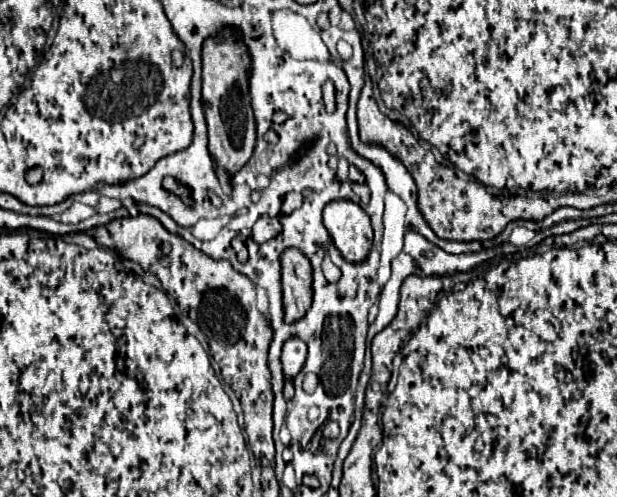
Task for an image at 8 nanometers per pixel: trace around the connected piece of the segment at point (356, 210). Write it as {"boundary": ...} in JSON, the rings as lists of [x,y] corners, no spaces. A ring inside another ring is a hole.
{"boundary":[[[332,201],[324,207],[324,227],[348,263],[362,263],[372,251],[372,225],[368,213],[352,201]]]}

